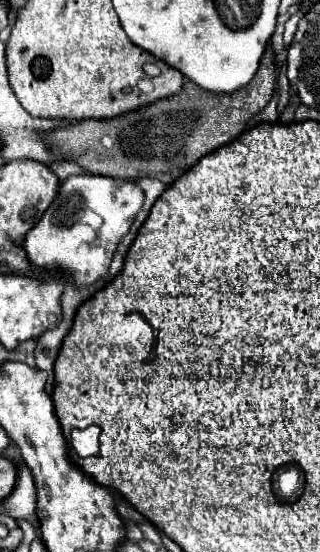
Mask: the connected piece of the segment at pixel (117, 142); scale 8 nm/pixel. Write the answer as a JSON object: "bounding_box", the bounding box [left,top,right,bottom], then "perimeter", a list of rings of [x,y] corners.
{"bounding_box":[49,44,275,186],"perimeter":[[[269,44],[265,56],[261,58],[257,76],[253,76],[253,80],[237,92],[205,92],[201,86],[185,80],[179,94],[161,98],[139,110],[131,110],[109,120],[83,120],[57,128],[57,132],[49,136],[49,144],[53,144],[53,148],[61,148],[61,154],[67,160],[91,170],[93,174],[121,180],[147,176],[169,186],[203,156],[229,144],[247,128],[247,122],[271,100],[275,92],[275,78],[275,52]]]}

